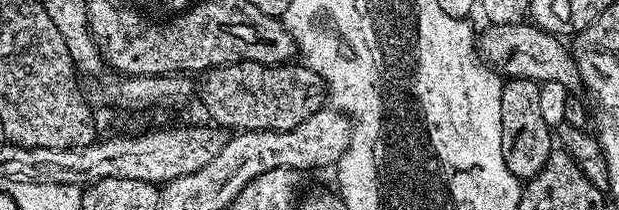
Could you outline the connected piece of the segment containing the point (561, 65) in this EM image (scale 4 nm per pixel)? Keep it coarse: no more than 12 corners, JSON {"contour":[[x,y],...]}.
{"contour":[[527,21],[489,25],[478,50],[508,78],[579,83],[580,62]]}

